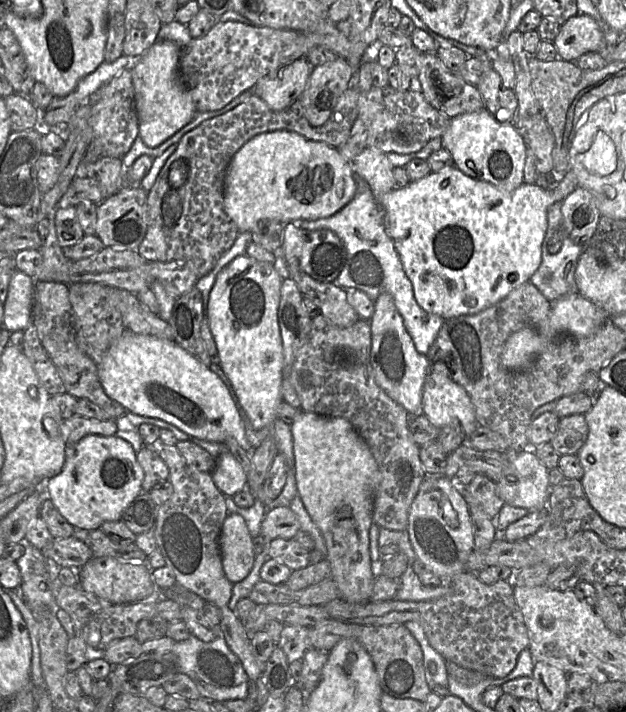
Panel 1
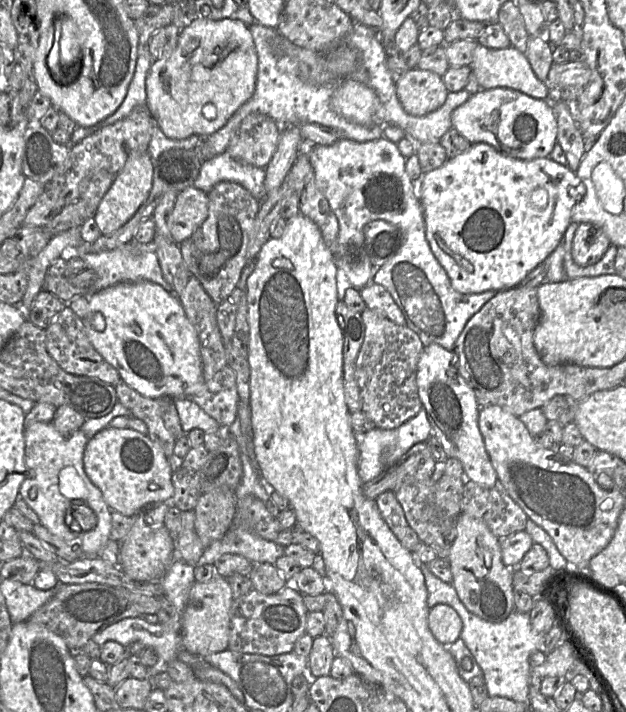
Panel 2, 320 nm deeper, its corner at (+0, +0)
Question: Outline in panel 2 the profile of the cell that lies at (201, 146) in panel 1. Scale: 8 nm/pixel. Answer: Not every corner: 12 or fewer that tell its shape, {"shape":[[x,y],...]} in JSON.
{"shape":[[231,181],[179,247],[219,304],[237,288],[259,200]]}

